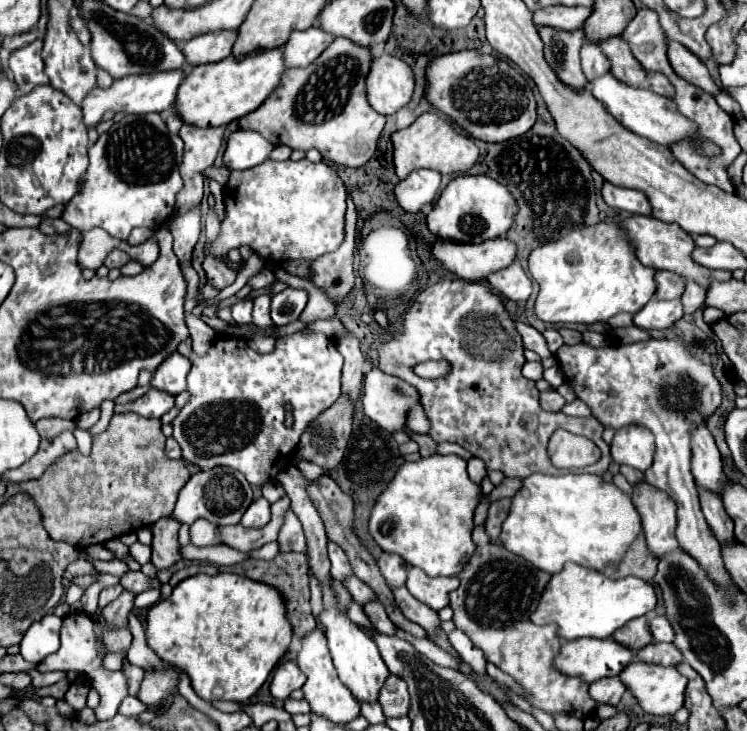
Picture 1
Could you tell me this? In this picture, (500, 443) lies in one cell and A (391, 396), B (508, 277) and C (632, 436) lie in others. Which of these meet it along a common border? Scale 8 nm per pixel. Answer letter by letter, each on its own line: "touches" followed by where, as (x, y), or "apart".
A: touches (400, 379)
B: touches (493, 289)
C: touches (610, 452)

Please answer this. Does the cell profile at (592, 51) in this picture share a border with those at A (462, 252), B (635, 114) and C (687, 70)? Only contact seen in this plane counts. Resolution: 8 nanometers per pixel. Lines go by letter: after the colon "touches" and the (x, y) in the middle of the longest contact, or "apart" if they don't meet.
A: apart
B: touches (599, 75)
C: apart

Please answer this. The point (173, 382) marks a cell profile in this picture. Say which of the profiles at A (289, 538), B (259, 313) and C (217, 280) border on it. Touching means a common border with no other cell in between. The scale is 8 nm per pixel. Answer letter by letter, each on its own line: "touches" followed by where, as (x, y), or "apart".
A: apart
B: apart
C: apart

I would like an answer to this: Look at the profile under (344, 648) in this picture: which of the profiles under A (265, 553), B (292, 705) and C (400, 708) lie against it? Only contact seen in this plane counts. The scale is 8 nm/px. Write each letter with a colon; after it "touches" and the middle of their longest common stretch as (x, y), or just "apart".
A: apart
B: apart
C: touches (382, 686)

